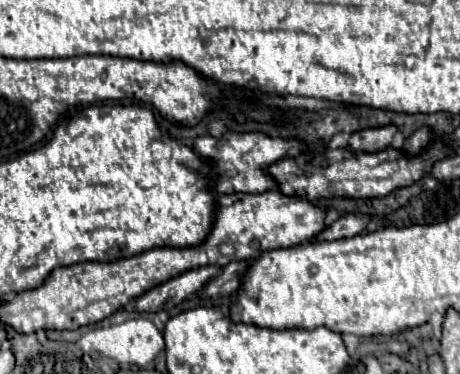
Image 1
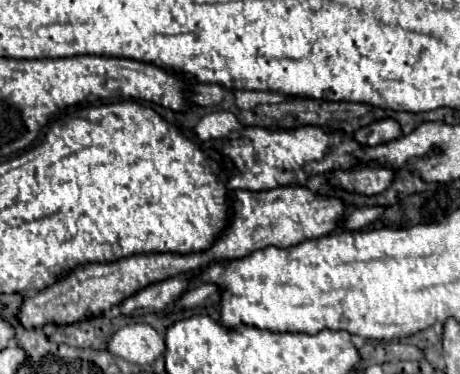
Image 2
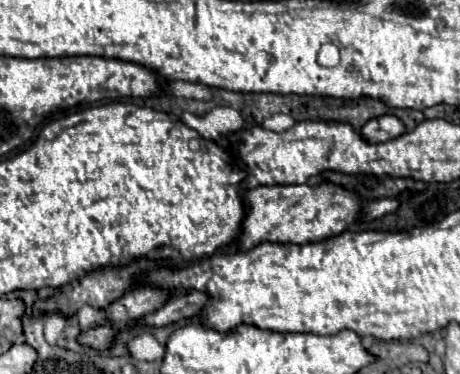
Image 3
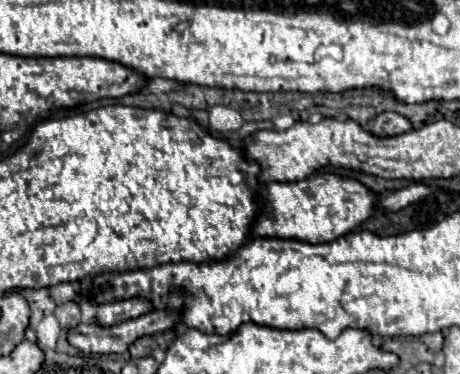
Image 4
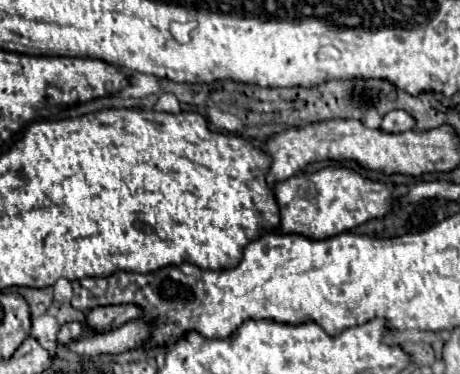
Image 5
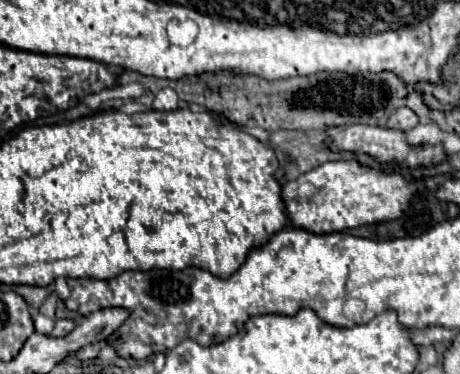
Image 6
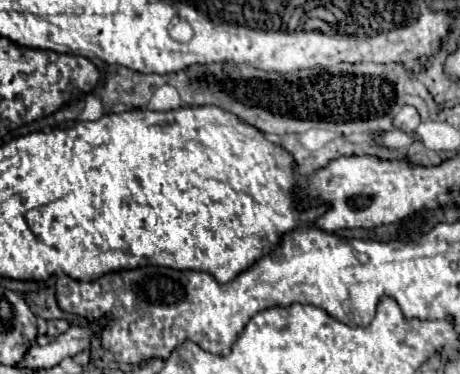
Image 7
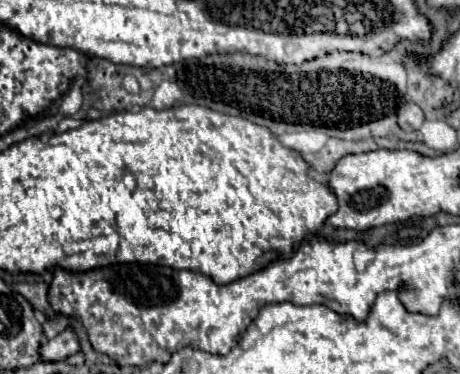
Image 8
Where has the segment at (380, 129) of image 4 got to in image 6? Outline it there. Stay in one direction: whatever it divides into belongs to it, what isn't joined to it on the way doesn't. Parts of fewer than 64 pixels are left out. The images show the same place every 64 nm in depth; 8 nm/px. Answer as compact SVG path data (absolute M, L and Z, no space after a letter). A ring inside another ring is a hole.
M398 108L388 120L388 128L402 130L402 132L412 130L416 124L418 124L418 116L410 108Z

